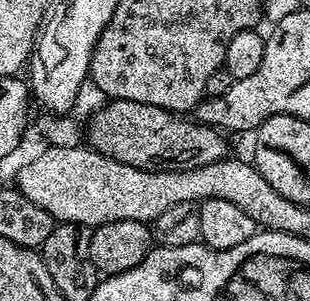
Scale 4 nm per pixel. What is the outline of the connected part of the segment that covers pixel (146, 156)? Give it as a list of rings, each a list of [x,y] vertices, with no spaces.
[[[115,98],[107,101],[100,112],[85,123],[84,138],[91,150],[141,170],[191,170],[226,158],[227,135],[215,127],[205,126],[197,120],[189,122],[188,119],[152,104]]]

